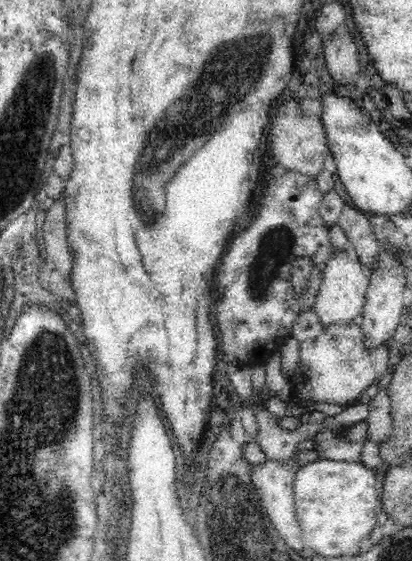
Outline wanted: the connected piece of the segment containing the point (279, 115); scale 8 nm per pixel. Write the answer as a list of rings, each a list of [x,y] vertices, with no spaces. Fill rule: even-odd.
[[[290,98],[280,106],[278,112],[272,116],[272,130],[270,130],[270,146],[274,162],[281,164],[285,170],[296,169],[300,173],[315,176],[324,168],[324,158],[329,152],[324,123],[320,116],[310,116],[302,110],[300,102]]]

